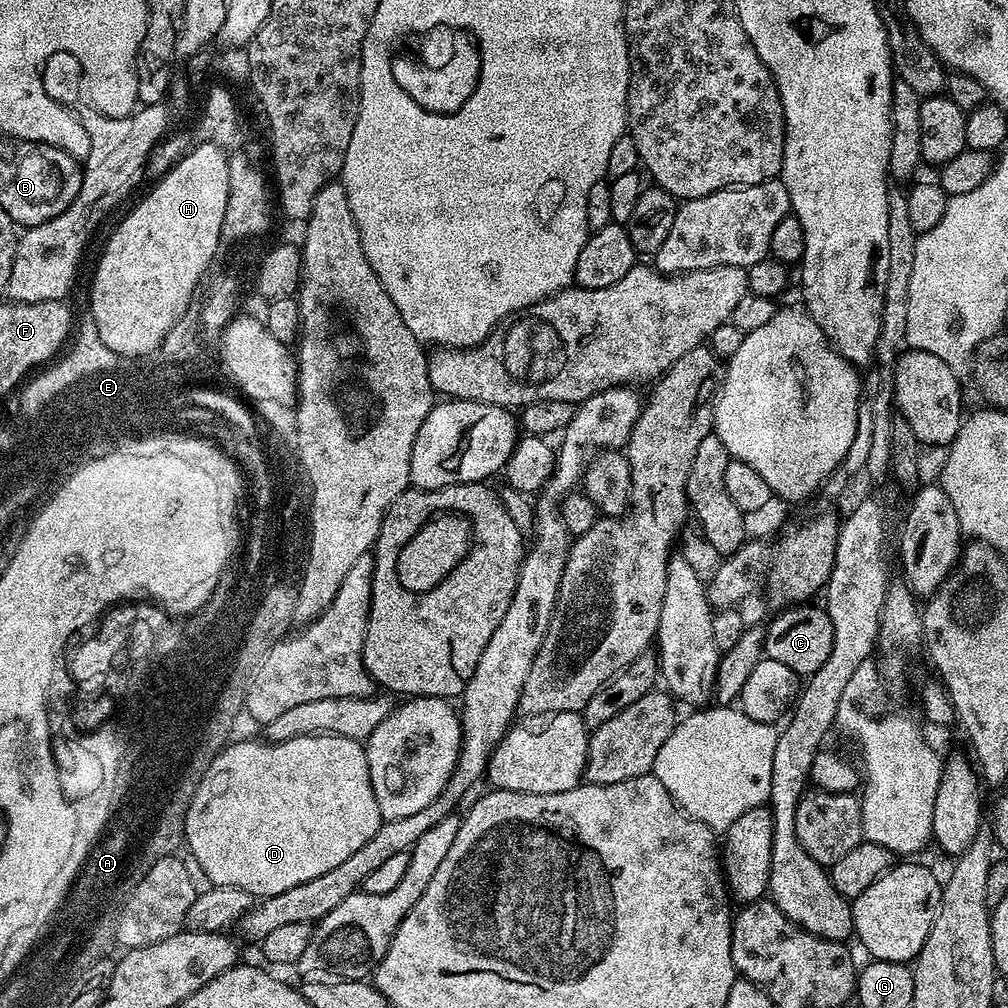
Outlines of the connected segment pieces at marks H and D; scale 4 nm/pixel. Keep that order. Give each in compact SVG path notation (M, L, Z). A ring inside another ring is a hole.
M216 142L197 144L165 176L155 181L153 188L156 189L113 230L112 237L109 238L108 245L105 246L104 253L101 254L100 261L96 264L96 272L91 277L92 281L96 283L96 321L100 323L100 332L104 332L104 340L108 340L108 345L112 344L112 348L120 348L120 352L130 354L144 352L144 348L152 348L152 344L156 344L159 331L163 330L166 325L172 324L172 316L176 316L176 312L180 312L180 308L189 308L199 278L202 277L203 271L217 259L216 251L222 248L220 231L228 201L228 158L225 149L220 149Z
M303 736L302 738L290 738L281 744L265 742L260 738L257 738L257 740L240 740L237 744L235 742L229 743L210 762L210 768L206 770L206 778L199 783L198 790L194 793L189 808L186 810L183 843L186 845L187 851L192 852L194 858L198 858L198 866L202 866L202 870L206 870L206 878L210 878L213 886L236 887L238 890L248 891L253 898L282 894L282 890L290 890L290 886L298 886L302 882L310 882L310 878L318 878L322 874L326 874L326 870L334 870L334 866L340 865L341 862L346 862L346 858L350 858L350 854L355 854L368 839L374 838L374 830L378 830L378 826L382 823L382 817L378 810L378 798L374 798L374 786L370 786L370 770L368 769L364 750L365 745L361 741L351 740L350 738L338 738L337 736Z

